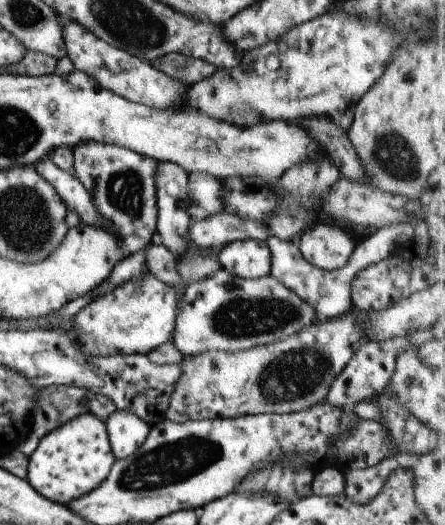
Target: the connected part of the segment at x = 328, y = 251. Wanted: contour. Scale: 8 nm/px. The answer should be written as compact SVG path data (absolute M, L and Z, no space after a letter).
M318 224L299 238L302 256L322 270L342 268L354 254L360 238L341 224Z

